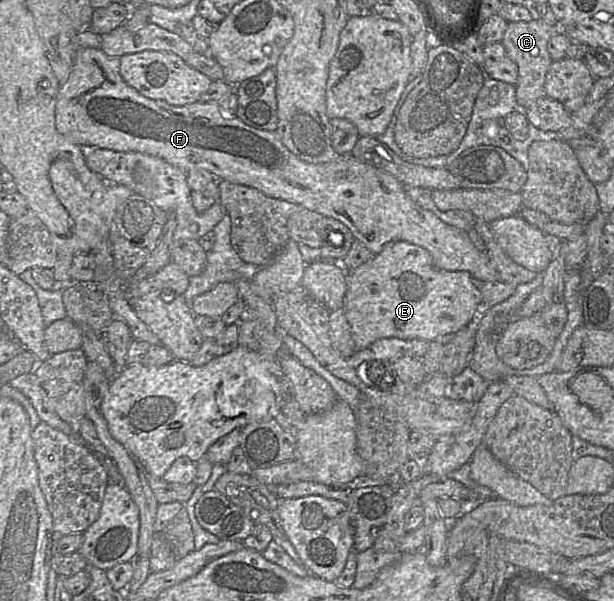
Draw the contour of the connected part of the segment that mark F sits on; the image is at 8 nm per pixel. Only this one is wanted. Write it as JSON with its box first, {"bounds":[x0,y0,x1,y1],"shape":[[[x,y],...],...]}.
{"bounds":[55,48,499,282],"shape":[[[102,48],[76,51],[70,75],[57,94],[55,124],[60,134],[80,147],[140,152],[162,158],[186,173],[193,169],[204,169],[211,172],[217,181],[252,187],[267,197],[285,200],[336,219],[345,224],[355,240],[364,244],[372,254],[378,254],[390,242],[406,241],[426,249],[439,269],[466,271],[477,282],[499,281],[499,274],[474,229],[466,232],[450,226],[432,211],[420,207],[407,193],[407,188],[411,187],[403,186],[392,174],[364,163],[351,154],[321,164],[302,161],[281,142],[276,131],[250,127],[237,116],[226,117],[221,112],[219,101],[197,101],[185,106],[174,106],[162,100],[149,99],[124,81],[120,74],[120,58],[109,57]]]}

